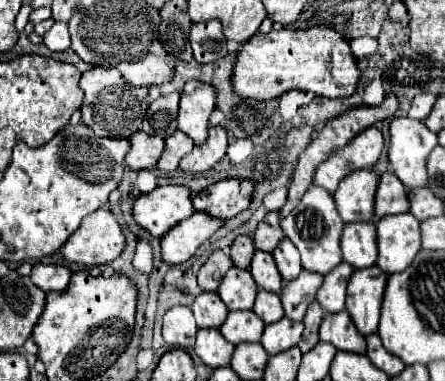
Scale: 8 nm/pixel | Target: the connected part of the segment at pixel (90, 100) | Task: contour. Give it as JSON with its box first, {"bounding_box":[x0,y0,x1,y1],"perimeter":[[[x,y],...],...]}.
{"bounding_box":[80,67,146,139],"perimeter":[[[94,67],[86,71],[80,79],[80,89],[84,91],[84,105],[82,105],[82,123],[88,125],[98,137],[108,139],[128,139],[132,133],[140,129],[140,123],[146,115],[146,87],[128,87],[124,79],[120,79],[118,71]]]}

